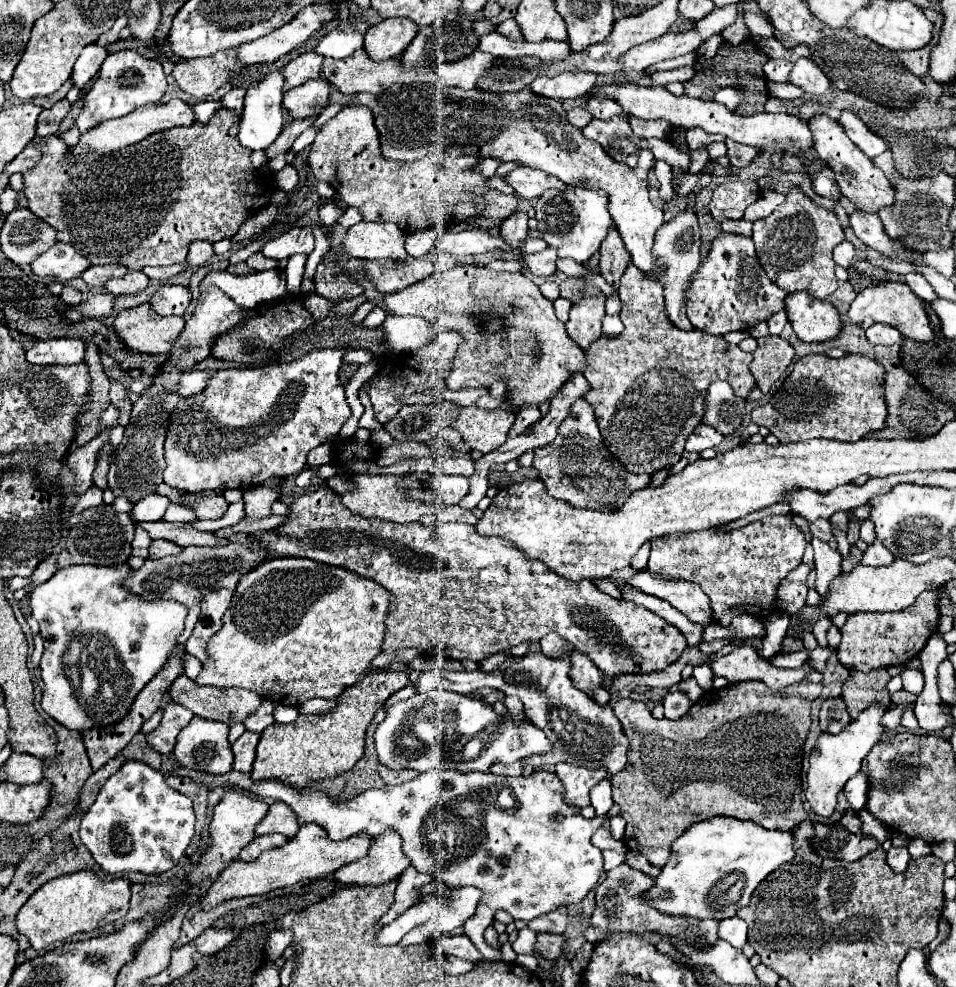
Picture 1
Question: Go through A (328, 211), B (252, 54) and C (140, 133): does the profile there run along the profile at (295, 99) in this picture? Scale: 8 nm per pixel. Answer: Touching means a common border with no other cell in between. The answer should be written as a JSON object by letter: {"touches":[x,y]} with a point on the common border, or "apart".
{"A":"apart","B":"apart","C":"apart"}

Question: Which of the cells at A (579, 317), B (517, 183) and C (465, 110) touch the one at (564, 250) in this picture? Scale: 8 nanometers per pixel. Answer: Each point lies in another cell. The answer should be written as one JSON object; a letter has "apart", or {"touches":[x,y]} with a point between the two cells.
{"A":"apart","B":{"touches":[555,189]},"C":{"touches":[598,189]}}

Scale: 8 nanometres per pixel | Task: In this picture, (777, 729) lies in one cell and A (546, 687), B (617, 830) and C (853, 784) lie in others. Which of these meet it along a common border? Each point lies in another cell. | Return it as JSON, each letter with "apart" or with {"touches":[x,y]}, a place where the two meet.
{"A":{"touches":[625,735]},"B":{"touches":[625,825]},"C":"apart"}

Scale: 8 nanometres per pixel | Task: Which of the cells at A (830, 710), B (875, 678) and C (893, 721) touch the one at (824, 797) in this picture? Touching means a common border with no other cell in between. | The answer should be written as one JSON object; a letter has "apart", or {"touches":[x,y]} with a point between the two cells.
{"A":{"touches":[837,732]},"B":{"touches":[869,704]},"C":{"touches":[884,717]}}

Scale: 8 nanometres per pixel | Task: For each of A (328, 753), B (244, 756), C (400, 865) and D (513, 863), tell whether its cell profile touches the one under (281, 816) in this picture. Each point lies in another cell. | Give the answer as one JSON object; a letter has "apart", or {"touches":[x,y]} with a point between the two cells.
{"A":"apart","B":"apart","C":"apart","D":{"touches":[287,805]}}

